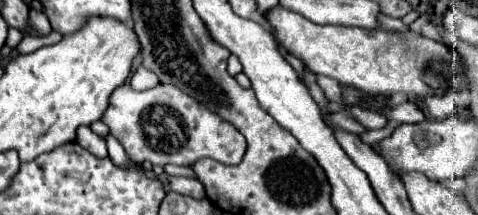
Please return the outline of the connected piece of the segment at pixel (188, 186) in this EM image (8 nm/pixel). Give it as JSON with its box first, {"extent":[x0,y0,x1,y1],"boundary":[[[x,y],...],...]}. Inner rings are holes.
{"extent":[170,177,206,199],"boundary":[[[170,177],[170,185],[172,185],[172,191],[178,191],[182,195],[188,195],[188,197],[194,197],[194,199],[202,199],[206,197],[204,195],[204,187],[198,179],[186,179],[186,177]]]}

